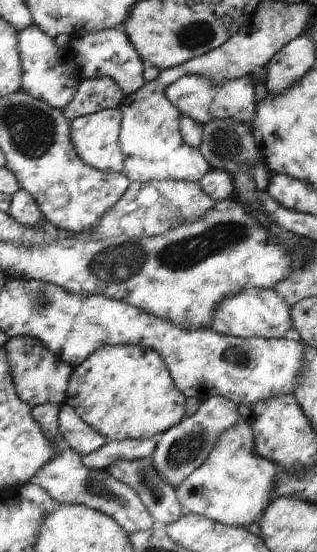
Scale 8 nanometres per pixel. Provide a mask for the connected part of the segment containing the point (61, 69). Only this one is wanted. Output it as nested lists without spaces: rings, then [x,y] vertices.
[[[31,24],[16,32],[17,52],[20,62],[20,90],[33,98],[46,102],[53,108],[63,110],[71,102],[75,87],[81,79],[73,52],[69,47],[60,48],[50,36],[43,34],[37,26]]]

